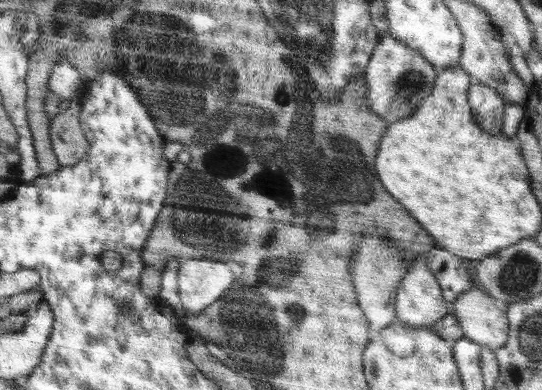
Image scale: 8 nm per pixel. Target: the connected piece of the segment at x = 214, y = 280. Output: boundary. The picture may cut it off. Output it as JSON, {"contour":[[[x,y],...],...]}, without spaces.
{"contour":[[[206,258],[181,260],[177,274],[182,306],[191,313],[216,303],[236,281],[226,263]]]}

